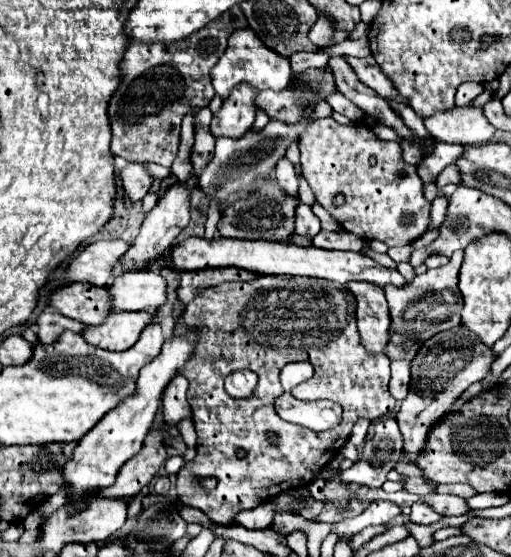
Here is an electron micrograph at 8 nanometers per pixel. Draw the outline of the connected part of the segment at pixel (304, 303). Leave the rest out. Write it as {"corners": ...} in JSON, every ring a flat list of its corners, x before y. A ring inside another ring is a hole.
{"corners":[[271,275,255,277,253,281,239,281,239,283,221,283,215,287,209,287,199,295,199,299,193,299,181,313,175,331,185,333,187,327,199,327,201,329,201,341,195,347,195,353,191,359,181,367,181,375,189,381,187,401,193,411,193,423,197,431,197,457,191,463,185,463,181,471,177,473,177,495,179,501,201,509,215,525,229,523,239,511,253,509,261,505,265,499,273,499,285,491,297,489,301,485,311,483,321,469,337,455,337,451,347,441,353,425,359,419,375,421,379,417,391,415,397,407,397,399,389,393,389,359,413,359,417,351,415,339,405,339,405,335,395,335,389,343,389,357,385,353,369,353,359,341,357,325,355,325,355,297,347,291,347,287,327,289,317,287,317,297,311,299,315,291,311,289,287,289,287,287,275,287],[313,313,313,321,305,319,303,315],[325,335,331,335,329,343,325,343],[291,361,311,361,315,375,295,387,291,393,297,399,331,399,343,407,343,421,329,429,329,431,311,431,293,423,283,421,275,411,275,399,283,395,283,387,279,383,279,371,291,363],[239,369,251,369,259,375,259,385,255,389,255,395,251,399,231,399,223,389,223,379],[269,433,277,437,277,441,269,443],[243,447,247,451,245,459,237,457,237,449],[217,477,219,483,215,489,205,489,199,479]]}

